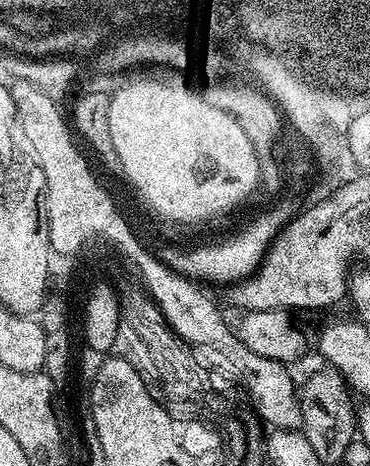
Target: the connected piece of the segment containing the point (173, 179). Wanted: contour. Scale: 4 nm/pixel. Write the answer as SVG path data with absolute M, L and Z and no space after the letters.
M131 80L128 84L121 85L116 92L112 91L110 99L111 105L108 106L109 138L112 139L115 147L121 172L127 175L128 182L140 192L144 201L158 205L158 209L162 209L167 216L176 217L177 222L197 222L199 224L202 219L222 217L222 212L233 211L238 204L245 203L260 187L257 154L252 143L245 138L245 130L241 130L230 113L209 105L198 91L195 93L193 89L186 88L183 84L170 84L167 80Z

